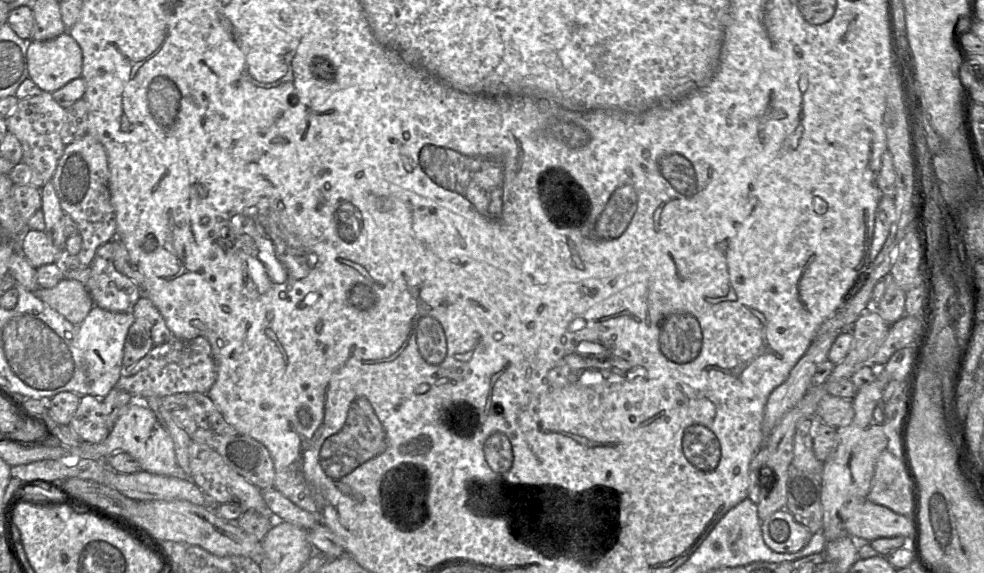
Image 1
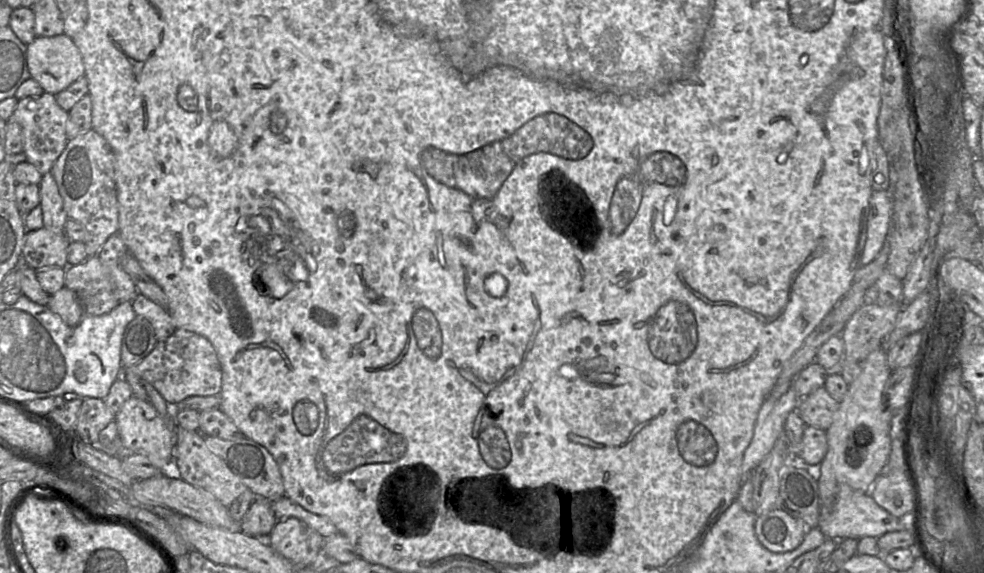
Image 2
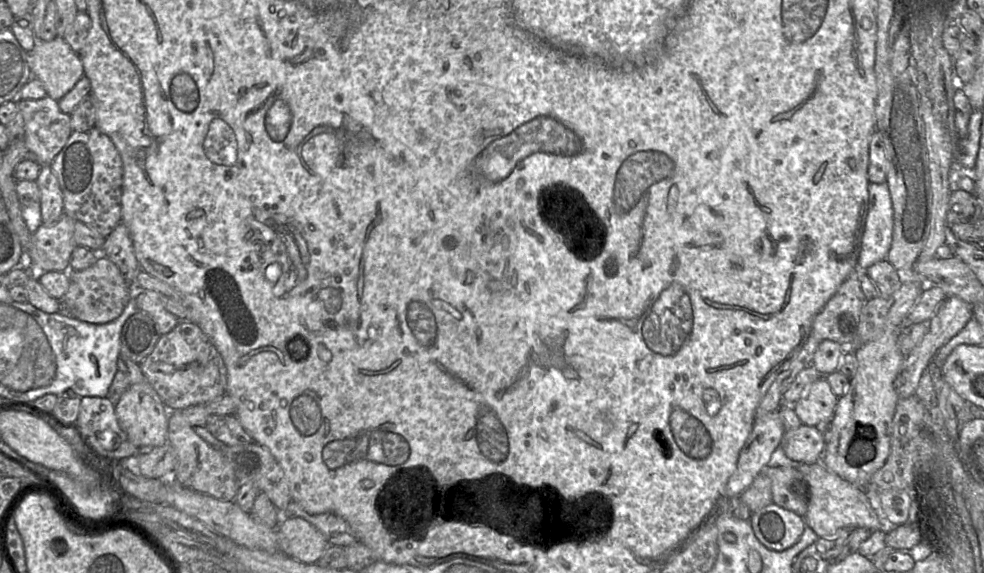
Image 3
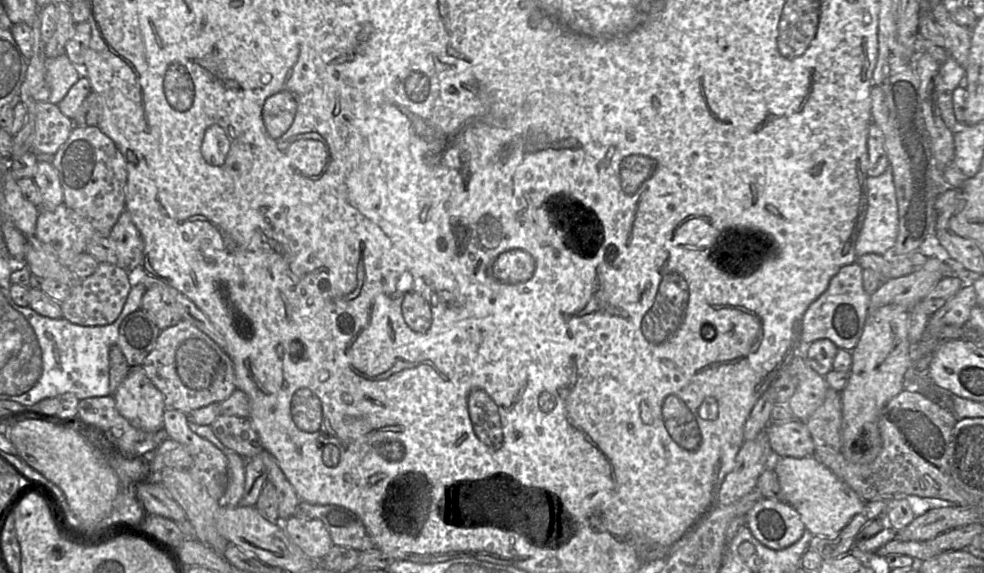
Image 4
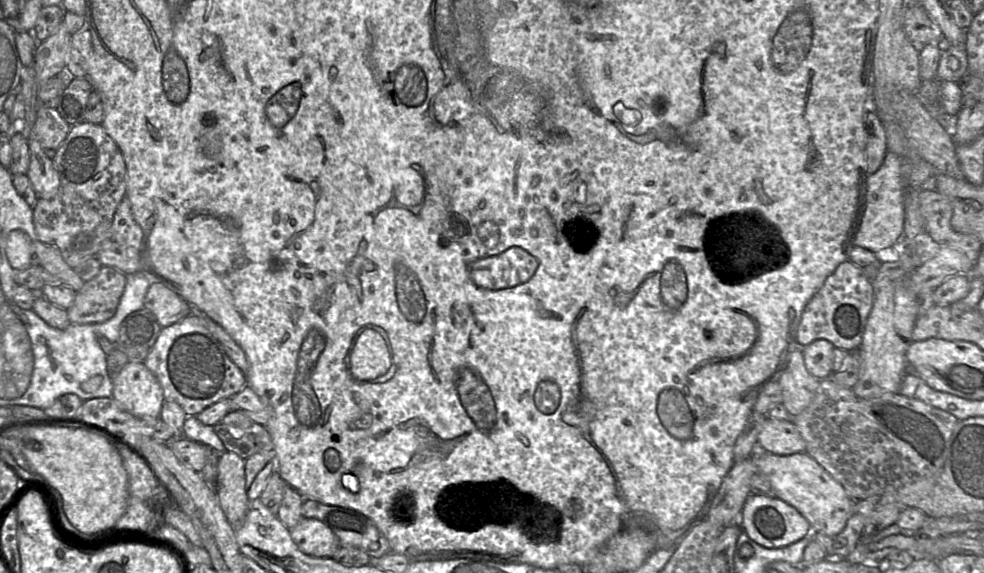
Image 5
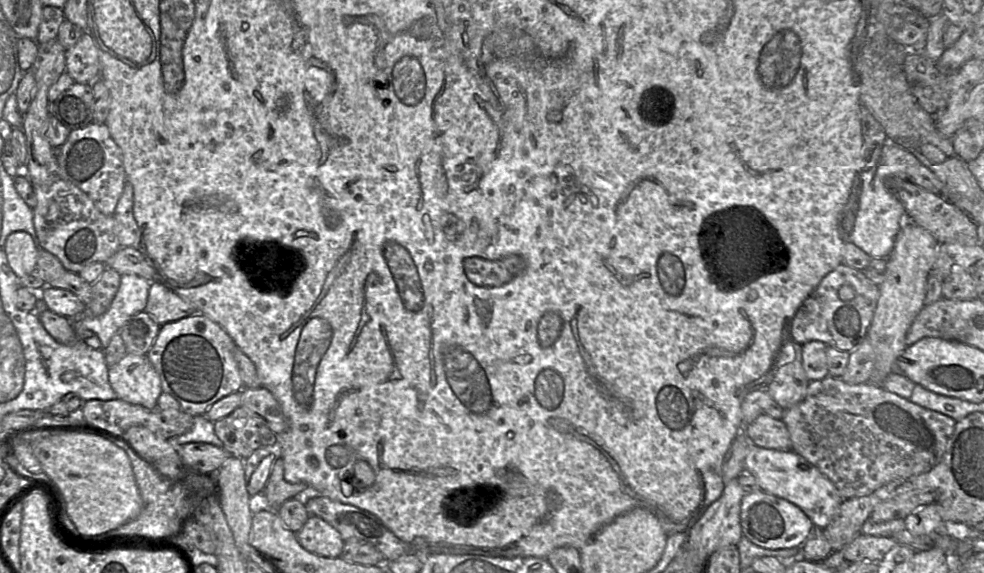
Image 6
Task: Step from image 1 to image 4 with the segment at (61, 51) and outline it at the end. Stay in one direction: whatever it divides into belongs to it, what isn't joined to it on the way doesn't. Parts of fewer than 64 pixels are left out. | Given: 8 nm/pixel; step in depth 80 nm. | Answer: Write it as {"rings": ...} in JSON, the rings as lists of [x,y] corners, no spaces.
{"rings":[[[66,53],[54,58],[46,58],[44,67],[45,80],[51,90],[48,102],[58,105],[77,82],[82,70],[69,60]]]}

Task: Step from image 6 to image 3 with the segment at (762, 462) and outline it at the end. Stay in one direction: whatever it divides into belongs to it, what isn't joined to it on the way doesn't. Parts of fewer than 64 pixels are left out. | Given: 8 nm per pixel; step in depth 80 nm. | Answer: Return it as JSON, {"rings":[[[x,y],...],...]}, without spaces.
{"rings":[[[821,461],[813,464],[797,464],[809,485],[810,499],[804,521],[818,537],[833,538],[842,531],[867,528],[882,530],[881,521],[873,509],[868,493],[827,469]]]}

